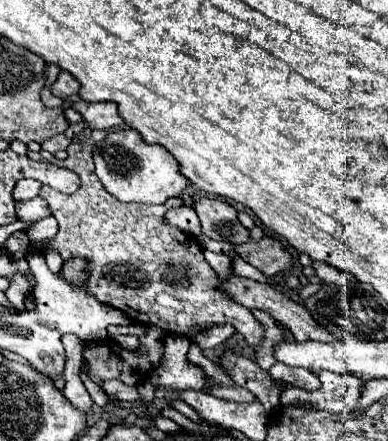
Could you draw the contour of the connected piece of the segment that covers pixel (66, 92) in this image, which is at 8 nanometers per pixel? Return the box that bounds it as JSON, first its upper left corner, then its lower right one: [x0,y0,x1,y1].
[51,70,81,98]

